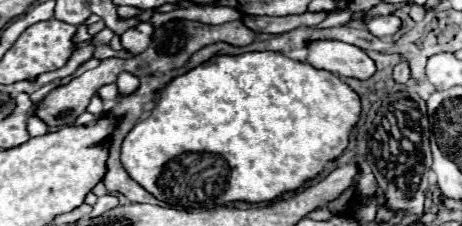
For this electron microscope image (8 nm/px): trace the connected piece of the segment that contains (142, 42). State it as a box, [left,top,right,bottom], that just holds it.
[120,22,152,54]

